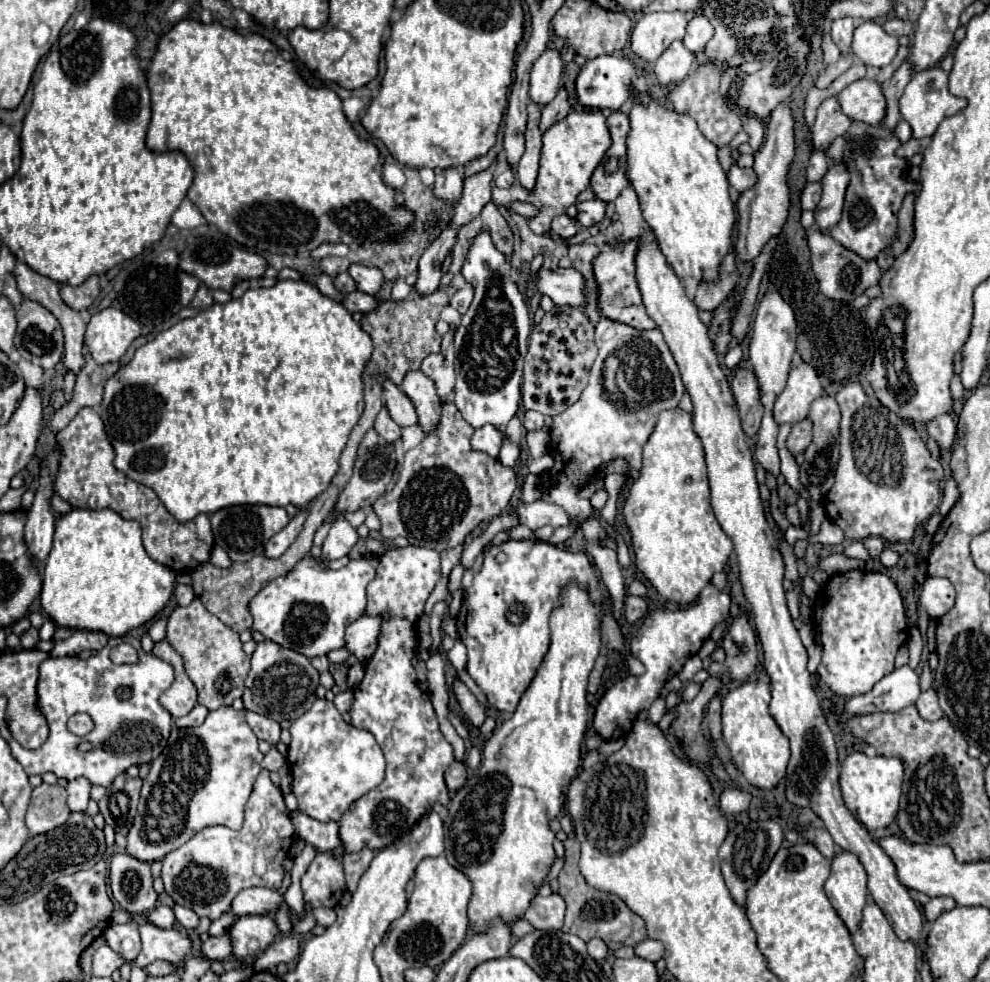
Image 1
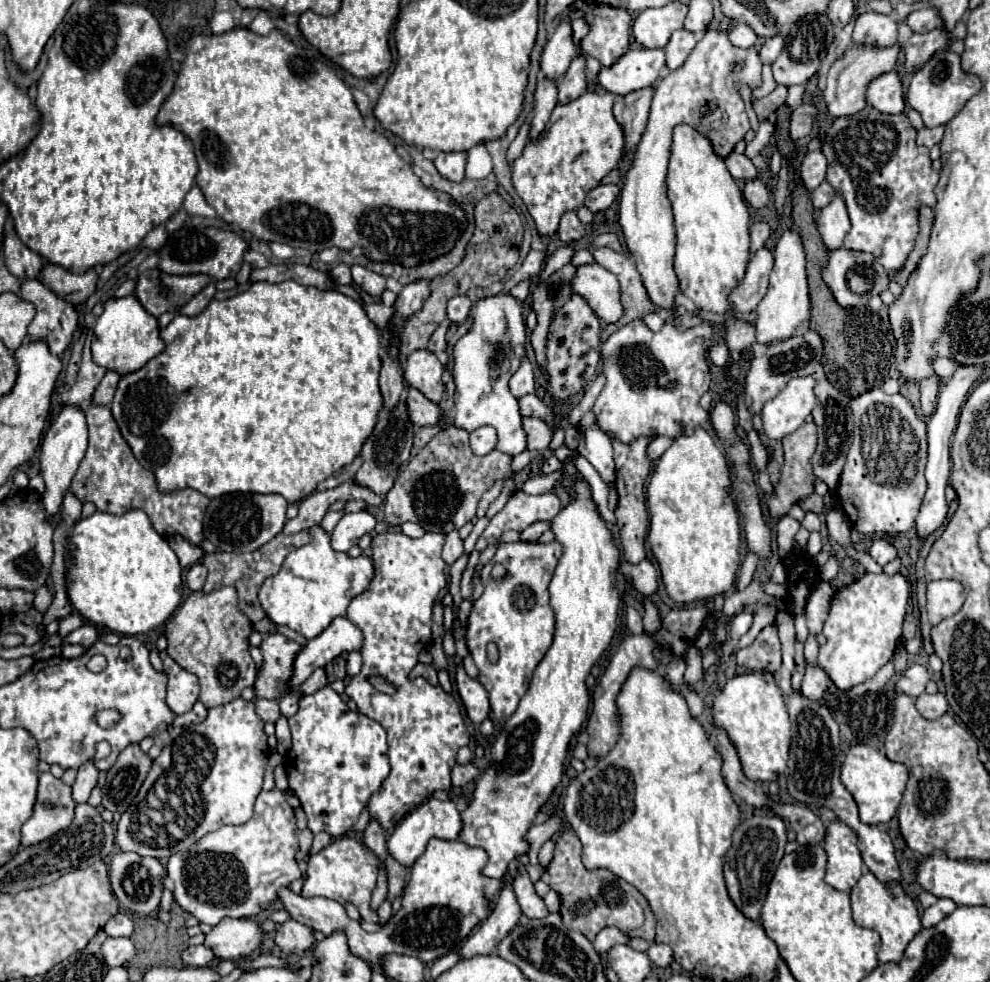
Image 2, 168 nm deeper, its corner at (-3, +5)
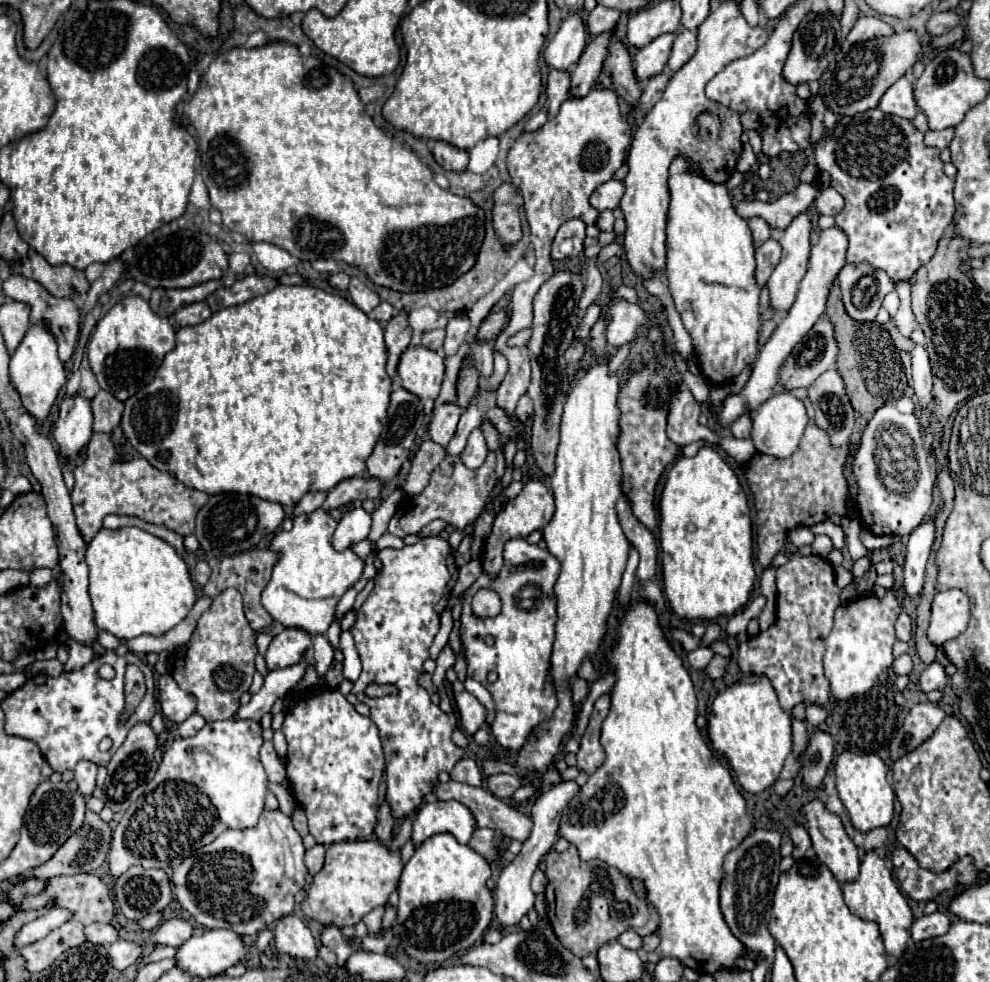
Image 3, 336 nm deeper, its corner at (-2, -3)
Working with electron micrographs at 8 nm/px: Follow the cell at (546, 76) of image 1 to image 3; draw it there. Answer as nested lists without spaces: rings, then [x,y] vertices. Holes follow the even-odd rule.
[[[570,13],[562,21],[558,33],[554,35],[554,39],[548,43],[544,51],[548,65],[560,71],[570,69],[570,65],[580,59],[586,47],[586,39],[588,39],[588,31],[586,31],[584,21],[580,19],[580,15]]]

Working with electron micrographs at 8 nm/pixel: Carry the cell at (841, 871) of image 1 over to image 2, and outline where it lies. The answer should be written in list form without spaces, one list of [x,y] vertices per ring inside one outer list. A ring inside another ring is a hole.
[[[833,821],[827,827],[825,851],[829,857],[825,881],[837,891],[851,893],[863,875],[863,861],[857,849],[855,833],[841,821]]]

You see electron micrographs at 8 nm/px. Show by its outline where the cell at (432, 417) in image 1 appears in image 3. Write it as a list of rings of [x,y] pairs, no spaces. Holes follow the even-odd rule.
[[[410,345],[398,361],[398,375],[400,375],[402,387],[408,389],[410,393],[416,393],[420,399],[436,399],[440,393],[442,379],[444,379],[444,357],[440,357],[436,351],[428,347]]]

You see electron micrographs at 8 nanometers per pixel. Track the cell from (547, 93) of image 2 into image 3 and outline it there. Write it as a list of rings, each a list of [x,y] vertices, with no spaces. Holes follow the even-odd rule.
[[[550,69],[546,95],[548,95],[548,117],[552,119],[558,113],[562,101],[566,101],[570,97],[570,73]]]

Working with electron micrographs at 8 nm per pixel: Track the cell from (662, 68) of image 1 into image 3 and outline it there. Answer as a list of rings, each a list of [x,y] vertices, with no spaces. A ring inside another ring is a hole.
[[[680,29],[678,37],[672,45],[672,53],[670,53],[670,59],[668,59],[668,69],[672,73],[678,71],[694,53],[696,53],[696,31]]]

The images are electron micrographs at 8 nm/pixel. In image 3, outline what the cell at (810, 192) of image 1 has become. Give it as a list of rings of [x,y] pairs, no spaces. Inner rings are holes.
[[[826,187],[826,189],[820,189],[814,207],[820,215],[832,215],[834,217],[844,209],[844,197],[836,189]]]

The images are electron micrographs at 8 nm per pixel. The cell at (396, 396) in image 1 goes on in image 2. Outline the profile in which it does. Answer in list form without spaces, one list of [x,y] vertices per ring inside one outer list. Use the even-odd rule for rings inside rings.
[[[407,387],[405,405],[409,411],[409,419],[413,425],[435,425],[441,419],[441,411],[435,403],[431,403],[423,393],[419,393],[415,387]]]

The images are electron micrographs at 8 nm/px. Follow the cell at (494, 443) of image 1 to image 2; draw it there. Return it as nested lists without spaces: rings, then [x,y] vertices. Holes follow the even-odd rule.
[[[487,425],[481,429],[475,429],[475,431],[471,431],[469,443],[471,443],[473,453],[487,455],[497,447],[497,431],[493,427],[487,427]]]

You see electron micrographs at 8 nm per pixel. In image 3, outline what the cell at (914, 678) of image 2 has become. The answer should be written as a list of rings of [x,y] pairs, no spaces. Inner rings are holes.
[[[932,663],[932,665],[928,665],[922,673],[920,673],[920,689],[924,691],[924,693],[928,693],[928,691],[934,691],[934,689],[944,689],[946,687],[946,683],[948,683],[948,675],[946,675],[946,671],[944,671],[944,667],[940,665],[940,663]]]

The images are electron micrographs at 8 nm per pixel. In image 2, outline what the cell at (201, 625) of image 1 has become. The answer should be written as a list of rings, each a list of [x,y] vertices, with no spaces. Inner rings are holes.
[[[219,589],[217,593],[191,593],[165,623],[169,655],[189,673],[195,673],[201,685],[199,701],[211,709],[241,697],[245,687],[251,687],[257,667],[247,651],[247,637],[253,627],[237,609],[235,589]]]

